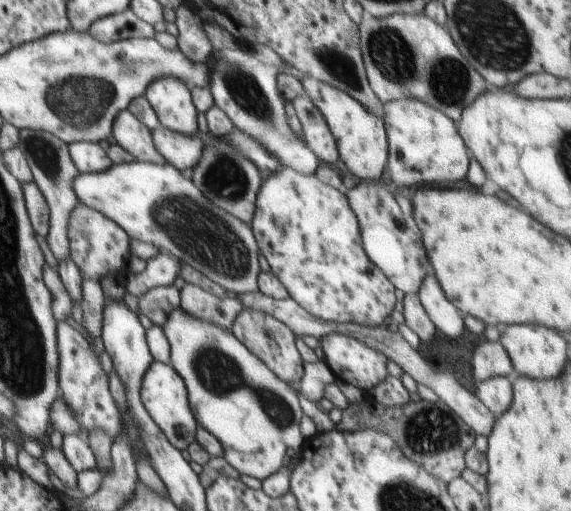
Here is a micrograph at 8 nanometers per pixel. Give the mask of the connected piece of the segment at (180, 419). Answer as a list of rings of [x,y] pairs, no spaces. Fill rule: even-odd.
[[[154,360],[145,373],[141,385],[141,400],[144,402],[153,420],[161,426],[162,431],[169,438],[170,443],[176,449],[184,451],[188,449],[192,441],[197,437],[196,421],[190,413],[188,399],[186,399],[186,387],[184,378],[173,368],[171,364],[165,364]]]

